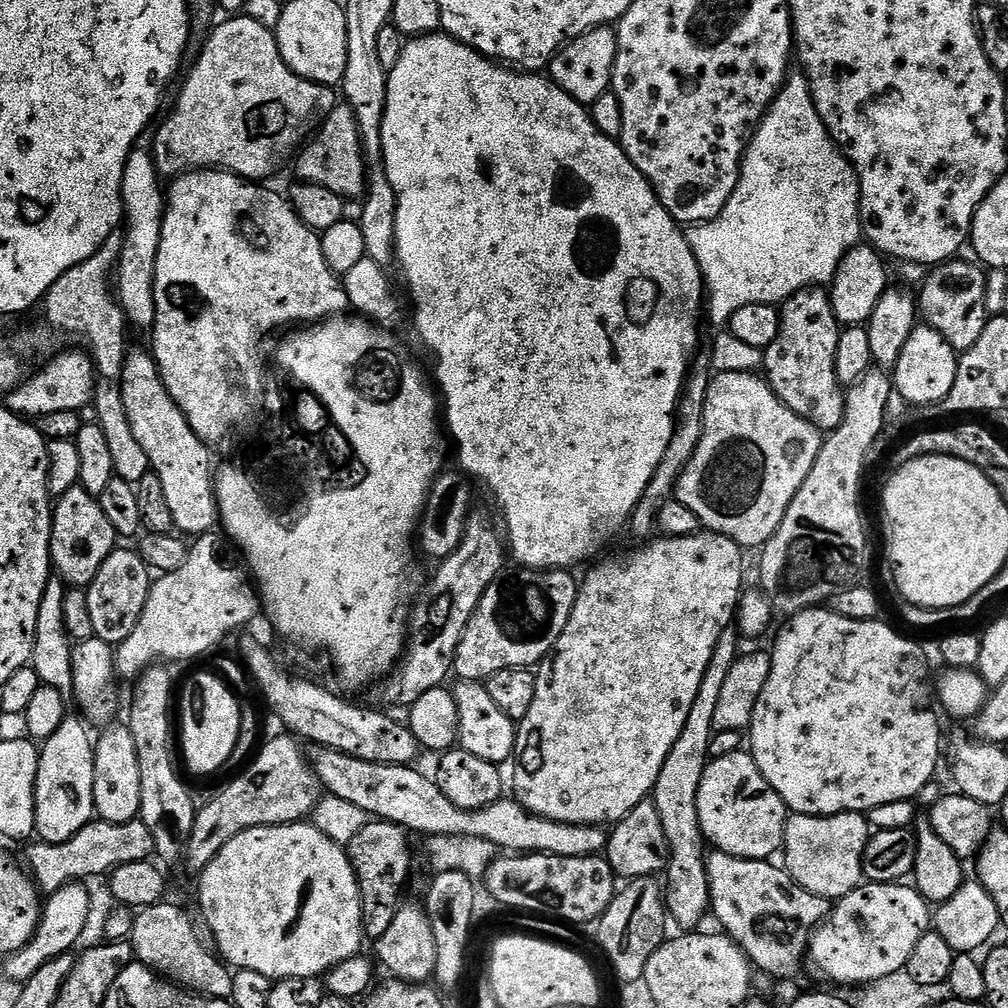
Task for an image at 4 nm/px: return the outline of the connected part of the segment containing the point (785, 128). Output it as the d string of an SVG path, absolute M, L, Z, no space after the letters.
M803 74L789 75L785 80L780 93L776 95L776 100L768 108L764 115L764 121L756 128L756 132L750 138L750 143L744 150L744 158L740 161L740 180L736 183L734 194L730 202L713 220L706 220L703 224L689 227L686 232L688 244L692 248L694 258L700 267L700 273L704 276L704 286L706 289L707 304L706 316L716 324L731 325L732 315L742 306L754 306L755 304L770 304L773 306L783 305L794 294L798 294L803 288L813 286L831 285L832 279L836 277L838 266L842 258L851 248L857 247L862 240L862 221L860 218L860 179L856 176L856 169L847 156L836 146L836 141L832 139L832 133L822 122L818 110L814 106L812 90L808 87L808 80Z

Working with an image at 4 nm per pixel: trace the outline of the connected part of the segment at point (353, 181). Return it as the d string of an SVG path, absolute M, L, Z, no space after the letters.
M338 102L311 139L303 145L302 151L295 157L294 165L296 164L296 172L303 183L326 186L326 190L334 190L334 194L345 198L359 197L366 188L363 151L354 110L347 102Z

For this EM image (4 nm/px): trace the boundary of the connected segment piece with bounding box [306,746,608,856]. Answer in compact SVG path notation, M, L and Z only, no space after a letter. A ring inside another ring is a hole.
M312 746L307 749L306 755L314 774L320 780L323 791L329 796L337 796L359 810L367 813L369 817L378 820L389 820L391 824L402 825L409 833L421 832L424 838L434 835L470 836L485 839L486 842L496 844L498 849L507 850L512 854L544 853L546 855L566 856L594 856L603 853L608 847L608 832L603 827L594 824L563 824L547 820L534 815L518 803L515 798L501 798L482 810L462 810L442 794L435 779L431 775L423 776L419 767L407 764L379 764L366 762L362 758L354 758L350 754L342 754L333 748Z

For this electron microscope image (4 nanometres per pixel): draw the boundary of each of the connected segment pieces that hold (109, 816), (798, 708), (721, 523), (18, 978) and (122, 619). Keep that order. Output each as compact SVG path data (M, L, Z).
M126 726L116 727L105 727L94 744L94 806L99 819L125 824L140 815L142 770L138 766L138 746L134 746L134 734Z
M817 606L815 608L808 608L804 612L795 613L791 617L792 620L780 633L776 636L776 645L770 648L770 655L772 657L772 665L770 666L770 678L766 678L766 686L762 690L762 694L758 698L758 706L754 706L754 718L752 719L752 726L750 729L750 737L752 736L752 748L750 747L750 754L756 760L758 770L762 770L762 774L766 778L766 782L770 782L770 786L774 786L774 790L782 798L782 802L788 807L789 813L796 813L798 815L808 816L830 816L842 814L843 812L861 812L871 813L871 808L884 808L887 804L896 804L899 800L908 800L911 796L916 796L928 783L932 780L932 775L936 772L936 767L940 764L940 720L936 717L938 714L937 705L934 703L934 680L931 676L928 677L928 656L911 640L908 636L903 636L900 632L895 632L888 624L883 624L883 619L877 618L875 620L855 620L854 618L846 618L842 614L833 612L831 607Z
M716 372L706 394L702 442L698 442L694 458L678 478L675 499L680 500L682 506L690 506L707 531L730 538L744 550L763 549L778 530L782 518L786 518L794 494L798 494L802 482L806 482L821 443L820 429L783 404L763 375Z
M82 882L68 884L47 897L34 938L22 950L5 957L2 970L5 977L22 984L42 965L75 949L74 946L83 936L92 914L92 898L87 888L88 886Z
M117 546L108 555L94 582L90 582L86 589L95 639L115 646L130 638L130 630L138 626L138 618L142 618L142 610L146 610L146 598L152 589L153 579L153 573L139 551L132 549L131 552L124 546Z

